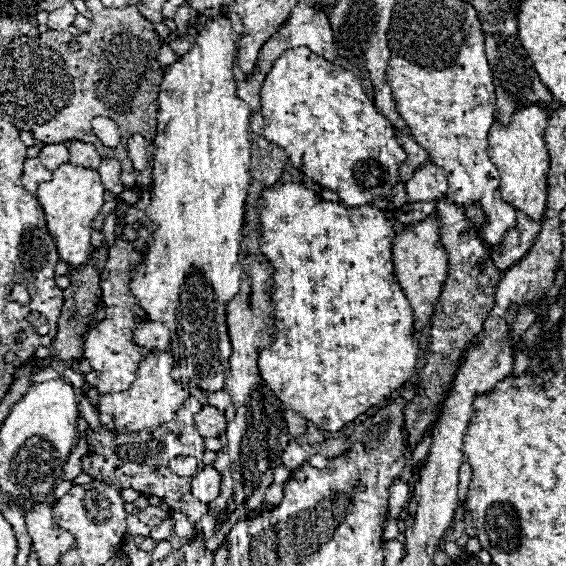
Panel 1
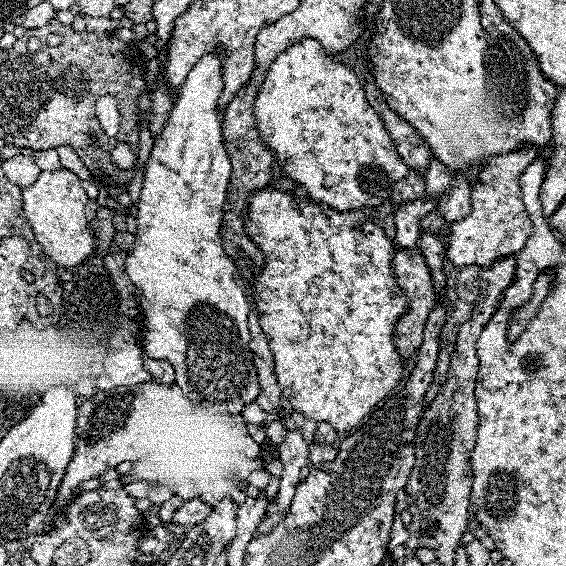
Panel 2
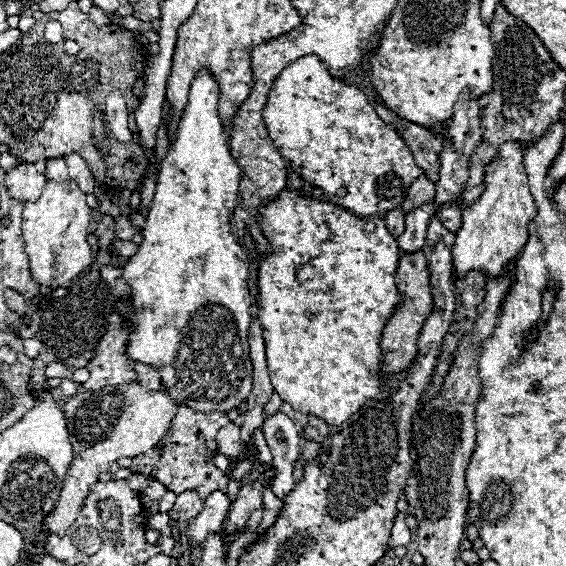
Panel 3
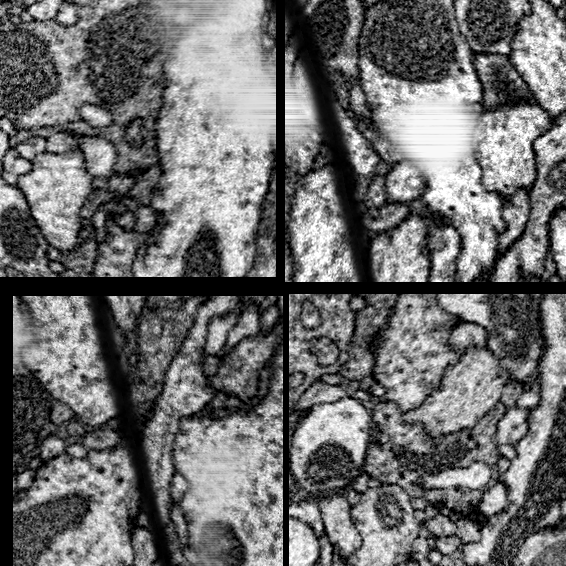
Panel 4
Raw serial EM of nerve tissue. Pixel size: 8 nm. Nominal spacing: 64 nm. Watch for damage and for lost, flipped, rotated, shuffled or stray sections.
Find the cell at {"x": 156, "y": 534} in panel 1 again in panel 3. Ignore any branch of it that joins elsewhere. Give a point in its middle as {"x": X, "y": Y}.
{"x": 189, "y": 505}

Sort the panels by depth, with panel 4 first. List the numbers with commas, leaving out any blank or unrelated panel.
4, 1, 2, 3

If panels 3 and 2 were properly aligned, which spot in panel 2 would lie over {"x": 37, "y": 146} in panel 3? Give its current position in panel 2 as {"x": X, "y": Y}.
{"x": 26, "y": 142}

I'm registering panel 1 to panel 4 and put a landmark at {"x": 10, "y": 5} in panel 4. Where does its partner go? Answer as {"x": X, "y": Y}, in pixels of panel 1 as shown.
{"x": 27, "y": 15}

